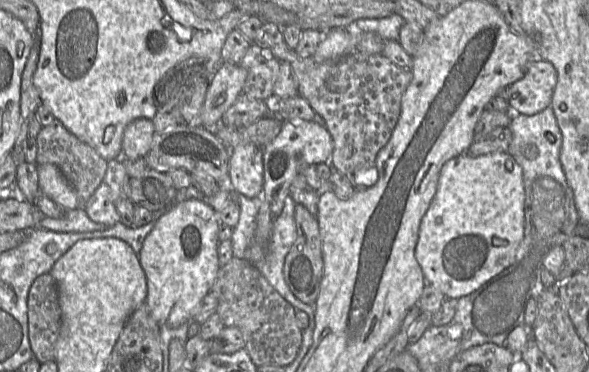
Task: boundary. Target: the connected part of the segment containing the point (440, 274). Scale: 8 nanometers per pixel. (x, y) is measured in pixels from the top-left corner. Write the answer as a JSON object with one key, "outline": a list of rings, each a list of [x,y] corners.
{"outline":[[[495,152],[478,157],[471,157],[468,154],[462,154],[445,163],[440,172],[437,191],[420,224],[415,256],[423,271],[426,283],[432,284],[437,287],[445,295],[446,298],[458,300],[463,296],[473,293],[513,264],[517,250],[524,238],[524,232],[525,190],[523,170],[519,163],[508,152]]]}

